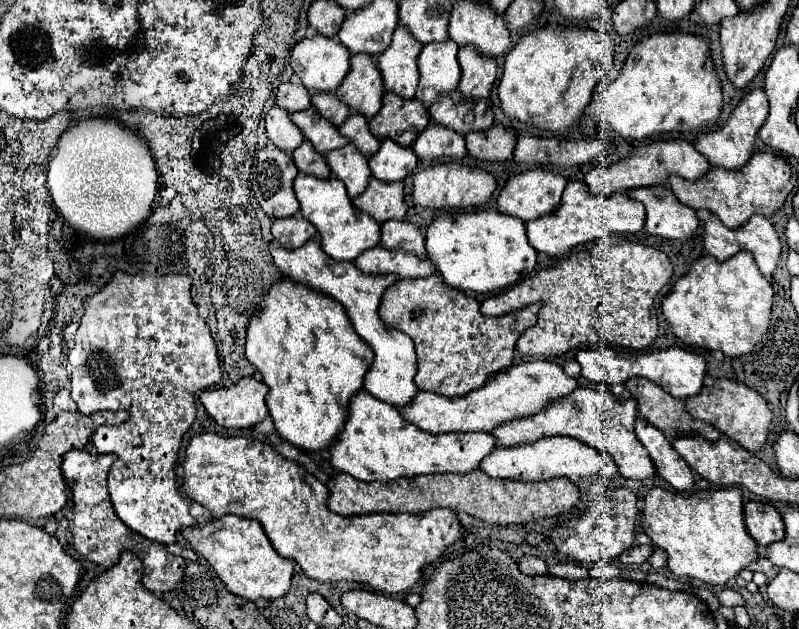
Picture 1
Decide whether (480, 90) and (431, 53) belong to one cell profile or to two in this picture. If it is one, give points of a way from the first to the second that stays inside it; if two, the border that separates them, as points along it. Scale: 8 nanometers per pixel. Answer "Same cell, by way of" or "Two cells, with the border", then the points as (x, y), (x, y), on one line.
Two cells, with the border (457, 91), (457, 87), (460, 83), (461, 78), (460, 63), (457, 59), (459, 47)

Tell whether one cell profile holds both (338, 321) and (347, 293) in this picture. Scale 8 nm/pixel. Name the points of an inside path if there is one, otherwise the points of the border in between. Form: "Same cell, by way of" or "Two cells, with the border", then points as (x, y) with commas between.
Two cells, with the border (308, 287), (311, 291), (320, 292), (320, 294), (330, 296), (330, 298), (339, 302), (344, 307), (346, 316), (350, 319), (356, 334), (370, 346)

